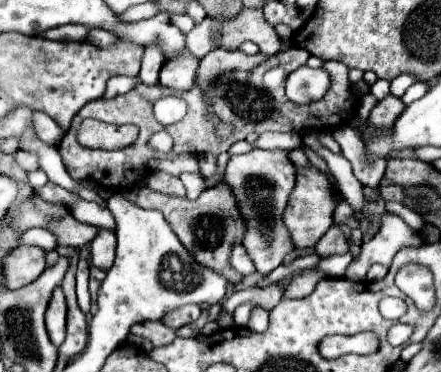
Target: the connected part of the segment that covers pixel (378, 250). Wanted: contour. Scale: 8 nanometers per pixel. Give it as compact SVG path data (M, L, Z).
M382 214L380 230L370 242L364 242L360 246L360 256L348 266L344 278L352 282L364 282L366 272L372 264L382 264L384 268L390 268L394 254L404 246L420 246L422 238L416 230L412 230L400 216L396 214Z

